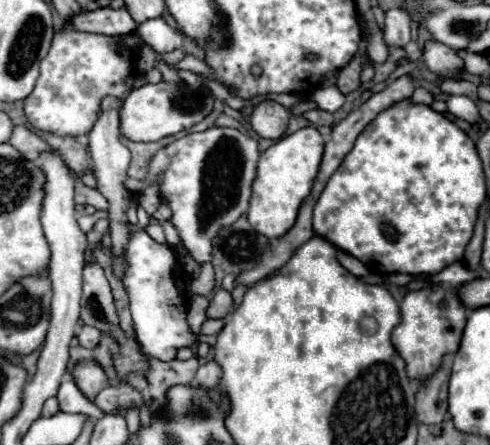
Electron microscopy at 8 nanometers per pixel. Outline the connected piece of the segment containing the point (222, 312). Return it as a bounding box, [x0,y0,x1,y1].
[206,289,232,319]

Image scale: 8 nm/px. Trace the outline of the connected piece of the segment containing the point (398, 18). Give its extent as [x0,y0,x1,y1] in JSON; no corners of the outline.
[384,7,410,47]

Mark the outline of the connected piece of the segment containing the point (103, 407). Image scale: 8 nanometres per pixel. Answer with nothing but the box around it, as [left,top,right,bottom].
[94,383,142,413]

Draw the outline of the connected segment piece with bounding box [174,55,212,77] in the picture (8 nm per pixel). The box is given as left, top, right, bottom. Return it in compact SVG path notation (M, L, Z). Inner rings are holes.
M186 55L186 57L184 57L182 61L178 61L174 67L176 67L176 69L188 69L188 71L200 73L200 75L204 75L204 77L212 77L212 71L208 69L208 65L206 65L204 61L200 61L200 59L192 57L192 55Z

